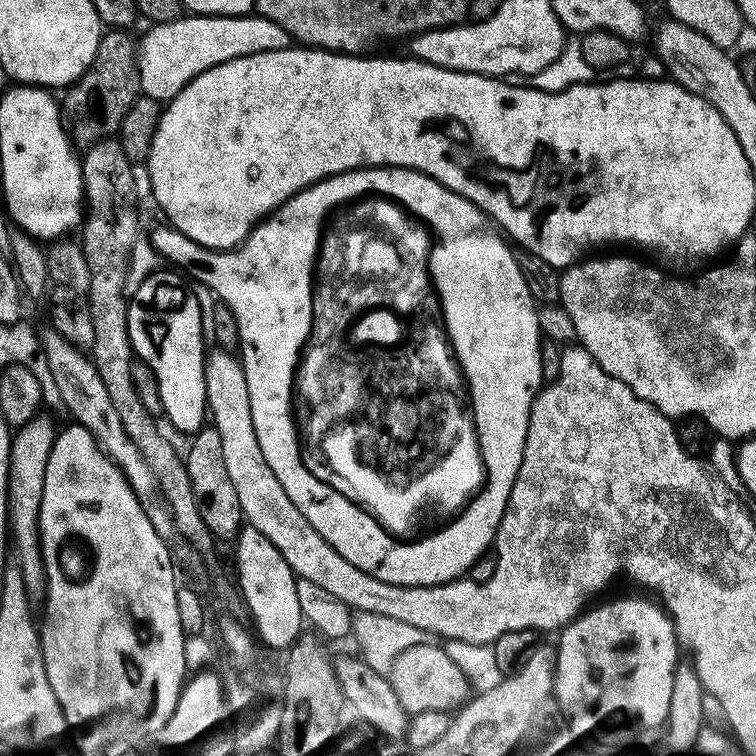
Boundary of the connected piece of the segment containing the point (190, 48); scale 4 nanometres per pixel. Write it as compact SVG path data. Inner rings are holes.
M184 14L178 20L165 24L152 24L149 32L138 40L136 64L140 68L140 91L145 96L161 102L173 100L191 80L198 78L206 70L218 66L222 62L230 62L234 58L242 58L250 54L262 54L270 50L282 50L289 47L290 37L278 22L270 22L270 18L255 14L243 16L202 16Z

